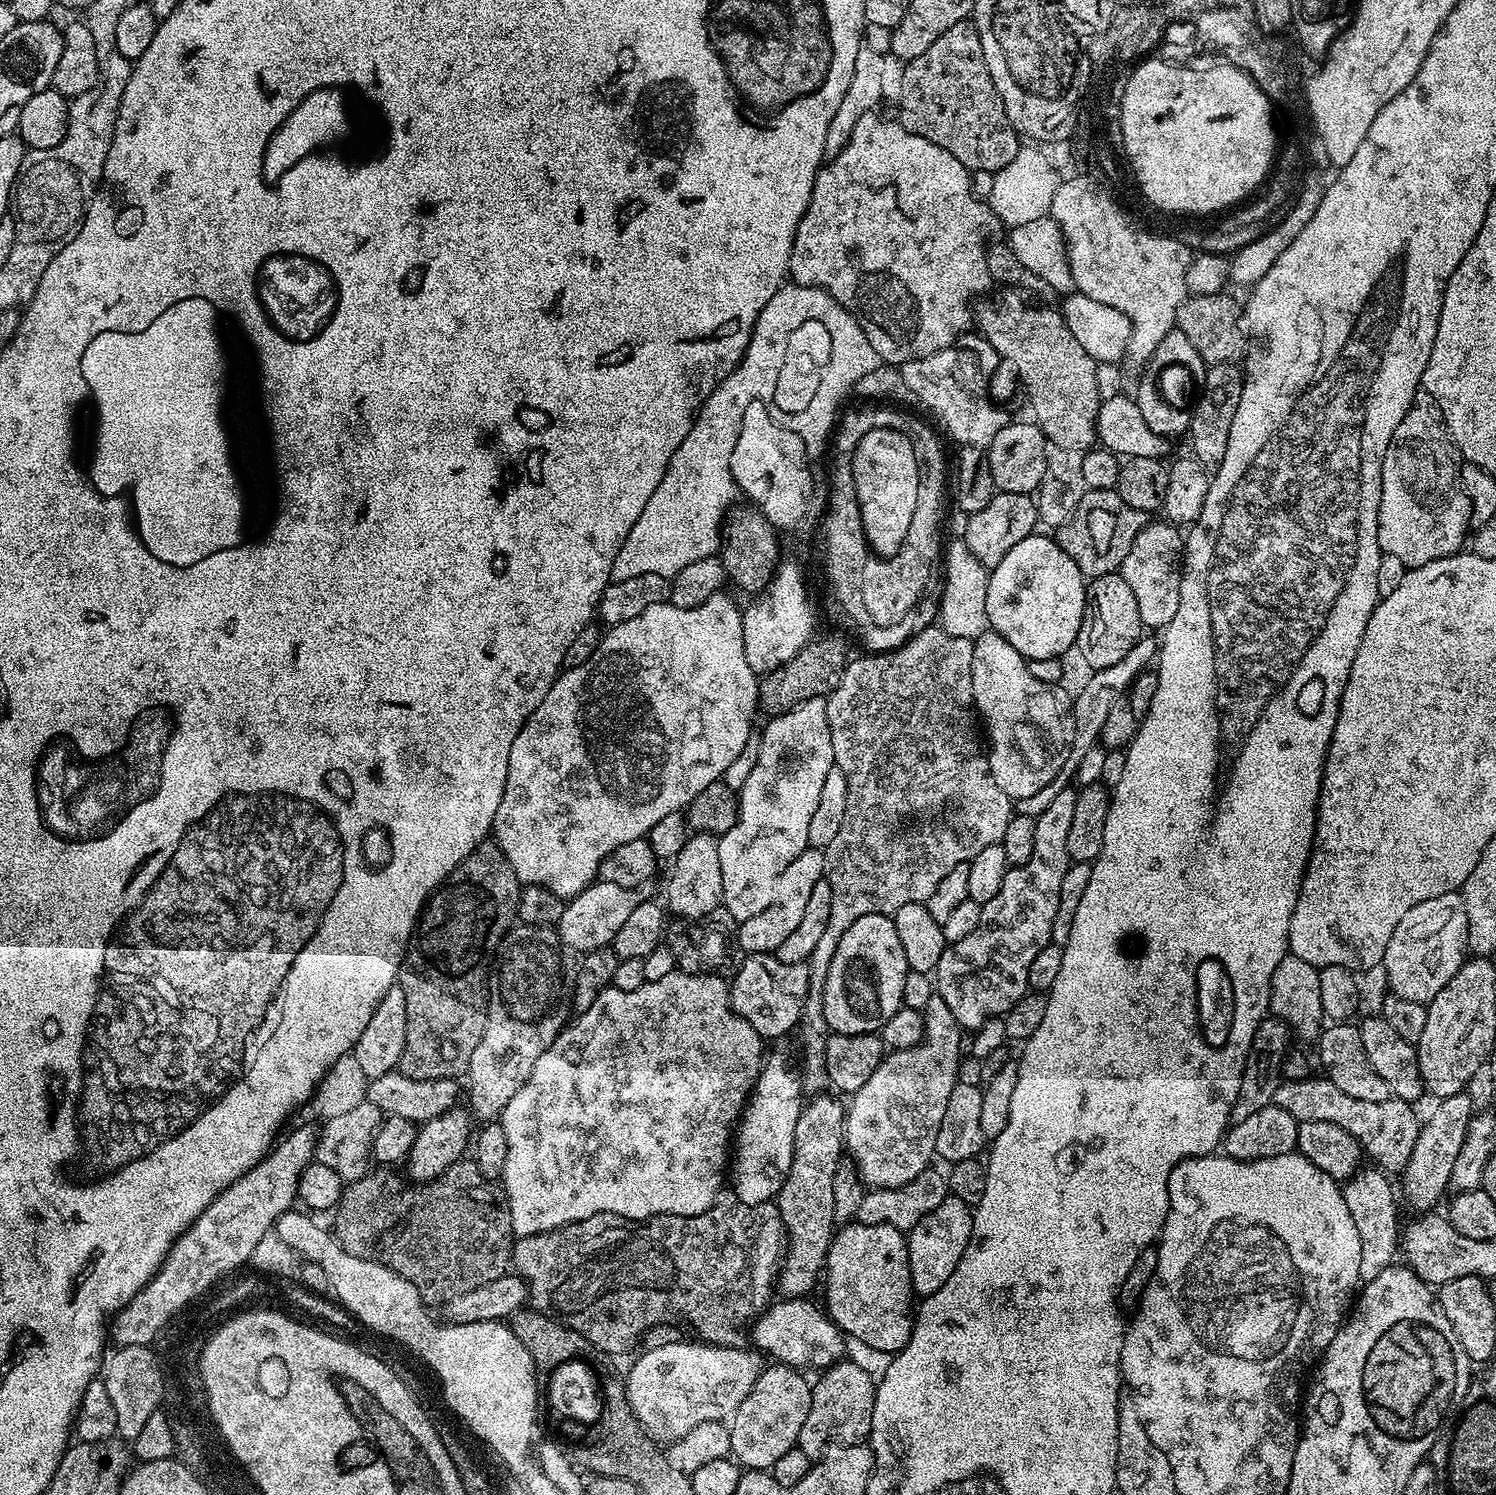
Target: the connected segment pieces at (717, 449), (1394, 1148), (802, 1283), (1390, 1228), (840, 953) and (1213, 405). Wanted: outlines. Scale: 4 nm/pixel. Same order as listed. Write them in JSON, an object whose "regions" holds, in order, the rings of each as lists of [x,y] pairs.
{"regions":[[[[746,357],[740,359],[738,367],[705,398],[696,414],[696,421],[690,426],[690,434],[686,434],[686,438],[682,438],[682,446],[674,450],[674,458],[670,458],[670,466],[666,466],[666,474],[662,474],[662,482],[658,482],[658,490],[654,490],[650,502],[646,502],[646,510],[638,514],[634,530],[626,534],[626,542],[622,542],[618,558],[614,558],[612,580],[638,578],[638,574],[662,574],[671,578],[686,570],[690,562],[698,562],[719,553],[720,529],[729,508],[737,503],[738,497],[734,474],[730,470],[730,454],[734,454],[734,442],[742,426],[742,414],[746,414],[746,406],[752,400],[748,397],[748,372],[742,367],[746,364]]],[[[1311,1074],[1301,1080],[1281,1079],[1272,1103],[1286,1109],[1298,1122],[1334,1122],[1334,1126],[1342,1126],[1346,1134],[1360,1143],[1361,1153],[1388,1174],[1403,1173],[1410,1154],[1414,1154],[1414,1142],[1418,1142],[1422,1123],[1412,1109],[1415,1107],[1407,1100],[1389,1098],[1382,1102],[1365,1102],[1346,1094],[1323,1074]]],[[[813,1095],[812,1101],[809,1104],[807,1101],[801,1107],[798,1126],[794,1126],[794,1158],[790,1162],[790,1174],[786,1174],[786,1182],[780,1187],[780,1193],[774,1201],[784,1223],[786,1237],[786,1251],[782,1256],[782,1267],[775,1287],[781,1297],[789,1300],[807,1297],[815,1284],[817,1287],[824,1265],[828,1263],[832,1237],[838,1228],[834,1214],[834,1174],[846,1152],[846,1104],[839,1095],[828,1095]]],[[[1364,1166],[1361,1167],[1360,1171],[1356,1172],[1350,1179],[1343,1181],[1342,1187],[1344,1189],[1344,1197],[1346,1198],[1346,1207],[1350,1210],[1350,1215],[1354,1218],[1354,1227],[1358,1230],[1358,1239],[1360,1241],[1360,1245],[1362,1245],[1362,1262],[1358,1262],[1358,1274],[1360,1275],[1361,1281],[1367,1282],[1369,1280],[1373,1280],[1374,1278],[1378,1278],[1378,1274],[1382,1274],[1382,1270],[1386,1270],[1387,1268],[1393,1267],[1394,1261],[1392,1260],[1395,1256],[1398,1256],[1398,1243],[1400,1241],[1400,1237],[1402,1235],[1402,1224],[1401,1221],[1396,1221],[1396,1200],[1398,1204],[1398,1196],[1392,1193],[1392,1184],[1388,1180],[1389,1177],[1385,1175],[1383,1171],[1379,1167],[1376,1166]]],[[[866,914],[842,934],[834,958],[830,958],[830,970],[826,970],[824,979],[824,1017],[829,1029],[838,1034],[879,1033],[881,1026],[900,1009],[904,1003],[902,985],[906,983],[910,969],[906,962],[906,953],[902,950],[902,941],[894,926],[892,916]]],[[[1239,363],[1211,365],[1202,381],[1204,389],[1200,392],[1200,401],[1197,399],[1191,409],[1191,420],[1186,431],[1188,436],[1192,435],[1191,455],[1210,474],[1222,466],[1222,458],[1226,458],[1226,442],[1230,442],[1230,426],[1234,422],[1238,402],[1242,399],[1243,385],[1244,374]]]]}

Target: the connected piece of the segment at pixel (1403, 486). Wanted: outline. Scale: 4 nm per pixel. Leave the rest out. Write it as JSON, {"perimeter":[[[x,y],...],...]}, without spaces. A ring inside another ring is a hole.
{"perimeter":[[[1423,390],[1417,391],[1412,399],[1412,408],[1398,422],[1398,430],[1394,430],[1394,438],[1390,438],[1390,446],[1386,450],[1386,458],[1382,462],[1382,502],[1378,506],[1378,542],[1381,553],[1398,558],[1405,569],[1426,566],[1426,562],[1438,562],[1438,558],[1446,558],[1461,551],[1465,547],[1466,537],[1470,532],[1472,507],[1470,498],[1460,485],[1460,465],[1462,457],[1456,451],[1448,428],[1444,425],[1442,410],[1434,398]]]}

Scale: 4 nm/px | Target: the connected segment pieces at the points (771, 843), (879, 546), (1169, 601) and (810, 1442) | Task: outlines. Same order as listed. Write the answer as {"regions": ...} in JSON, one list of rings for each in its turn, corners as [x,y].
{"regions":[[[[823,699],[802,702],[797,708],[786,714],[771,717],[767,723],[764,732],[759,733],[758,762],[754,762],[754,770],[750,770],[750,778],[746,778],[746,782],[738,789],[740,809],[736,815],[734,826],[730,826],[730,830],[722,833],[716,841],[718,862],[722,865],[722,907],[729,912],[736,922],[746,918],[754,918],[754,914],[762,914],[762,910],[766,910],[766,906],[770,906],[770,902],[774,902],[774,886],[778,886],[778,878],[782,874],[782,870],[786,870],[786,866],[790,866],[790,862],[794,862],[794,858],[798,858],[798,854],[802,854],[802,850],[808,848],[810,818],[814,815],[814,809],[818,807],[818,798],[822,786],[826,783],[826,774],[830,774],[830,770],[836,763],[834,742],[830,742],[830,726],[826,718],[826,703]]],[[[872,432],[864,444],[858,444],[860,452],[854,452],[854,478],[864,539],[877,557],[892,556],[902,546],[906,530],[910,530],[910,518],[914,518],[914,502],[918,502],[920,471],[914,458],[914,446],[906,436],[896,436],[896,432]]],[[[1171,522],[1164,524],[1145,523],[1144,529],[1134,538],[1130,554],[1118,570],[1126,578],[1130,591],[1138,601],[1138,614],[1145,629],[1163,630],[1178,611],[1180,583],[1182,582],[1182,565],[1184,562],[1184,541],[1181,529]]],[[[845,1358],[819,1373],[820,1381],[812,1384],[810,1414],[802,1422],[799,1448],[813,1462],[824,1455],[829,1446],[855,1444],[863,1441],[872,1430],[874,1398],[877,1381],[860,1364]]]]}

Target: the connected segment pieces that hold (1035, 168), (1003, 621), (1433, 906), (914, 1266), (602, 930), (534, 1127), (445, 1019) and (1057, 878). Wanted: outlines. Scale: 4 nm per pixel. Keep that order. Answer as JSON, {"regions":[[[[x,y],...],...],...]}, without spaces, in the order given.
{"regions":[[[[1021,147],[1014,161],[991,177],[992,184],[988,196],[986,195],[986,202],[993,217],[997,221],[1002,220],[1005,227],[1018,227],[1051,213],[1060,178],[1056,176],[1049,160],[1034,148],[1037,147]]],[[[1051,535],[1022,538],[988,573],[988,627],[1014,646],[1024,659],[1060,658],[1078,638],[1086,602],[1086,577]]],[[[1459,892],[1438,894],[1438,898],[1430,898],[1430,902],[1418,902],[1418,906],[1398,922],[1398,930],[1394,930],[1390,946],[1386,946],[1382,973],[1392,987],[1389,988],[1391,995],[1406,998],[1406,1002],[1428,1005],[1464,965],[1468,952],[1467,929],[1466,906]]],[[[948,1195],[938,1206],[938,1210],[930,1210],[921,1218],[912,1231],[907,1233],[908,1261],[910,1262],[910,1282],[913,1293],[923,1298],[934,1294],[946,1283],[946,1278],[954,1274],[954,1266],[958,1266],[958,1258],[962,1258],[962,1250],[970,1242],[972,1233],[973,1209],[962,1198]]],[[[597,879],[590,887],[571,897],[564,905],[558,931],[565,949],[572,951],[573,948],[577,954],[583,954],[609,947],[614,934],[618,934],[626,918],[634,911],[634,906],[638,906],[645,898],[646,892],[643,887],[623,888],[617,886],[615,882]]],[[[677,970],[666,974],[666,978],[658,978],[658,982],[645,982],[638,990],[620,993],[617,988],[609,986],[600,991],[591,1006],[583,1009],[577,1015],[580,1017],[577,1020],[575,1017],[558,1034],[558,1038],[554,1038],[546,1054],[534,1062],[534,1070],[530,1070],[530,1078],[526,1078],[522,1090],[506,1102],[506,1110],[498,1121],[502,1130],[506,1130],[508,1147],[502,1187],[512,1215],[512,1231],[517,1237],[553,1232],[555,1228],[577,1224],[579,1220],[594,1214],[618,1214],[631,1220],[645,1220],[662,1214],[693,1216],[702,1214],[716,1203],[716,1195],[726,1184],[734,1129],[766,1059],[764,1037],[754,1030],[750,1022],[734,1014],[728,997],[728,985],[729,981],[723,975],[688,974]]],[[[485,842],[477,846],[474,851],[455,868],[448,879],[428,897],[427,904],[416,921],[412,938],[408,942],[408,951],[404,953],[404,961],[400,963],[400,975],[398,987],[406,994],[406,1050],[402,1050],[398,1070],[404,1075],[415,1080],[450,1080],[460,1078],[467,1073],[470,1054],[478,1047],[478,1041],[482,1039],[482,1030],[486,1030],[486,1014],[488,1013],[488,986],[490,983],[490,964],[484,959],[489,959],[490,953],[499,945],[503,935],[513,927],[517,919],[516,907],[520,901],[520,879],[514,874],[510,862],[502,850],[494,842]]],[[[1066,787],[1055,796],[1054,802],[1036,817],[1034,826],[1034,854],[1030,854],[1027,862],[1011,865],[1008,873],[1002,878],[1002,886],[998,886],[998,894],[990,898],[990,902],[982,905],[982,918],[978,918],[978,926],[966,934],[966,938],[953,940],[945,947],[942,958],[938,958],[938,966],[934,973],[935,995],[946,1002],[950,1014],[960,1023],[961,1029],[977,1030],[988,1019],[1003,1017],[1010,1009],[1028,995],[1028,975],[1030,962],[1047,944],[1052,943],[1052,927],[1054,914],[1058,914],[1058,898],[1062,894],[1062,878],[1066,878],[1066,870],[1070,863],[1066,841],[1070,835],[1070,825],[1074,819],[1076,805],[1075,787]]]]}

